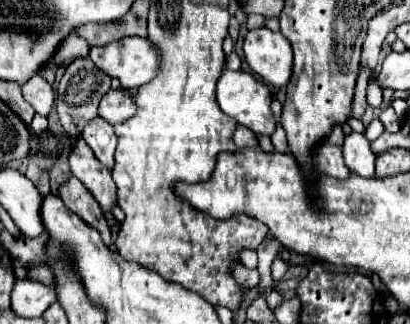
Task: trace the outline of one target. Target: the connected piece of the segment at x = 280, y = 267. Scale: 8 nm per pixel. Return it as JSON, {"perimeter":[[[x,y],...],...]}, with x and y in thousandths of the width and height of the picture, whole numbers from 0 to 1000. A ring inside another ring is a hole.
{"perimeter":[[[680,765],[680,784],[671,790],[671,802],[666,802],[666,821],[661,821],[661,840],[666,840],[666,858],[680,870],[690,852],[695,852],[695,840],[700,840],[700,827],[705,827],[705,815],[690,802],[690,790],[685,790],[685,765]]]}

